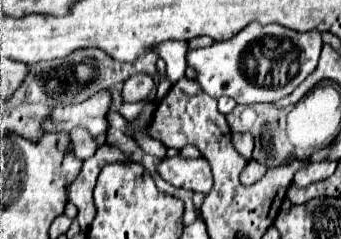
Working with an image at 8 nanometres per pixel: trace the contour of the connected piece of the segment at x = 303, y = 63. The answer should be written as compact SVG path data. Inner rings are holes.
M249 24L229 40L187 52L187 62L197 70L197 82L209 96L229 96L237 104L263 104L291 94L315 70L321 48L323 40L317 30L295 32L279 24Z

